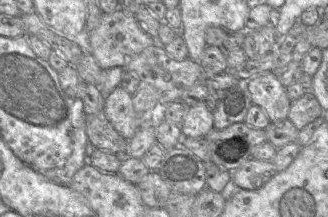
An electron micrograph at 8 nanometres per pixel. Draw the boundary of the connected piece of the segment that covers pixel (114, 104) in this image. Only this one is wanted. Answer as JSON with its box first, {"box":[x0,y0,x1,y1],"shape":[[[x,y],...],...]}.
{"box":[104,86,139,140],"shape":[[[121,86],[105,97],[104,112],[114,129],[126,140],[139,129],[133,107],[133,96]]]}

